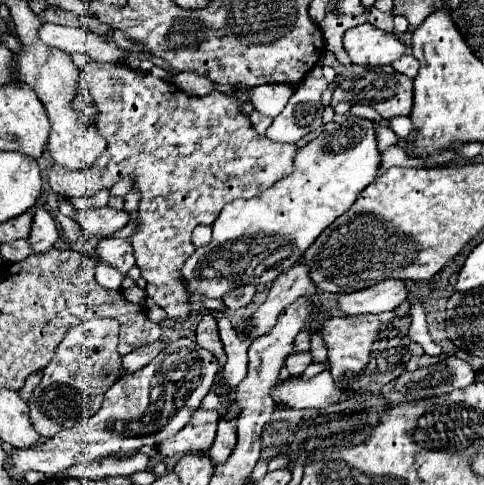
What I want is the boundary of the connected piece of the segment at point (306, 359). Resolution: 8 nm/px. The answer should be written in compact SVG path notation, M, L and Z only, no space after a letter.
M308 352L292 354L292 356L290 356L290 362L288 362L290 374L292 374L292 376L300 376L312 362L314 362L314 360L312 360L312 354L308 354Z

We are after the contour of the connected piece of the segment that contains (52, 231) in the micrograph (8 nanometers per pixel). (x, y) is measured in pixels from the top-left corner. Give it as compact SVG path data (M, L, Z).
M44 206L34 208L34 224L32 224L32 232L28 240L30 240L30 248L34 254L48 252L54 246L54 242L58 240L56 222Z

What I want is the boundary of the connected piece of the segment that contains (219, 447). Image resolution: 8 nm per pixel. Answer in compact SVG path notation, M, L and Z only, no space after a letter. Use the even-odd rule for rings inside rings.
M222 426L222 432L216 434L216 440L214 440L212 448L208 450L208 454L214 460L214 464L222 464L232 454L234 446L236 446L236 428Z

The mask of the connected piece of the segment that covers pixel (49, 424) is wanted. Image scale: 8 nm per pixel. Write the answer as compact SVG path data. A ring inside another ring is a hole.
M92 318L74 326L60 346L54 358L42 370L42 380L30 398L30 420L34 430L46 440L62 428L88 420L102 406L104 392L120 376L118 346L118 322L114 318Z

